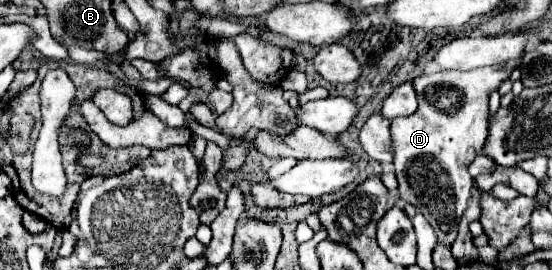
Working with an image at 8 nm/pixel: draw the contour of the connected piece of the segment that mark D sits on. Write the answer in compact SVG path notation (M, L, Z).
M507 62L471 70L471 72L435 72L433 76L417 76L413 80L413 88L419 98L419 110L409 118L399 118L391 122L393 134L393 150L395 150L395 174L399 180L401 200L413 204L433 226L437 244L451 246L457 238L457 226L461 214L467 208L467 200L471 198L473 178L467 172L467 166L473 162L477 154L483 152L483 144L487 138L487 122L489 122L489 92L499 88L499 84L509 78L517 62Z

